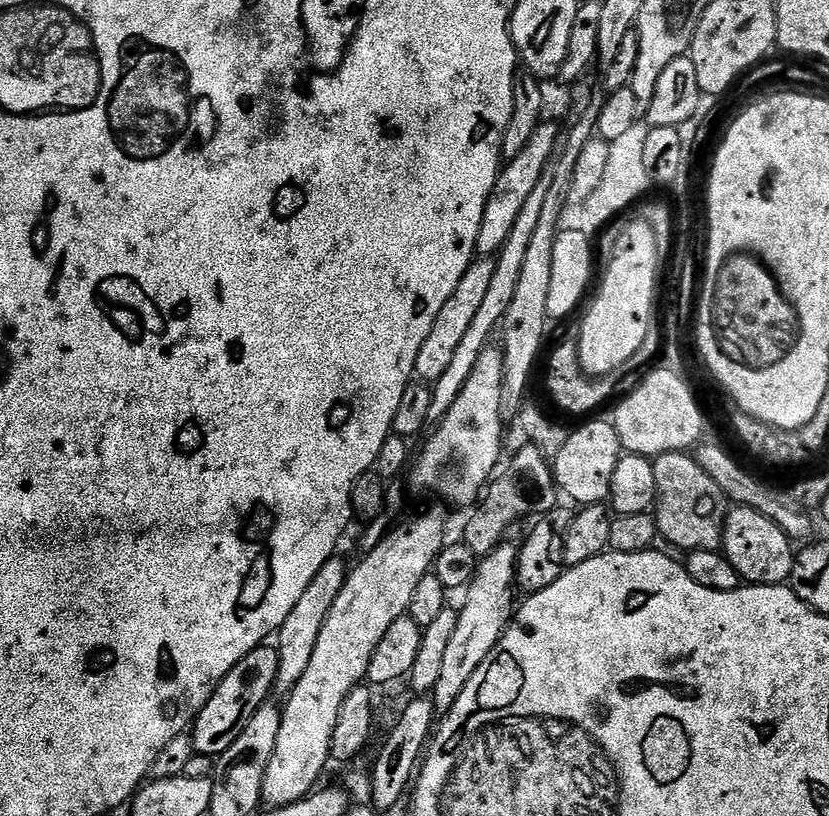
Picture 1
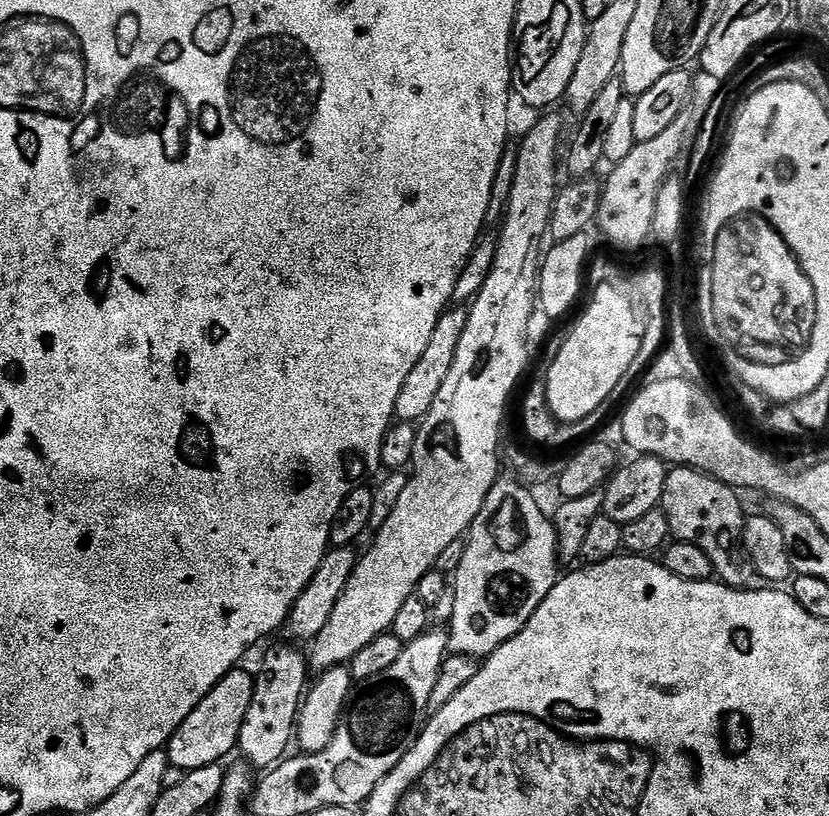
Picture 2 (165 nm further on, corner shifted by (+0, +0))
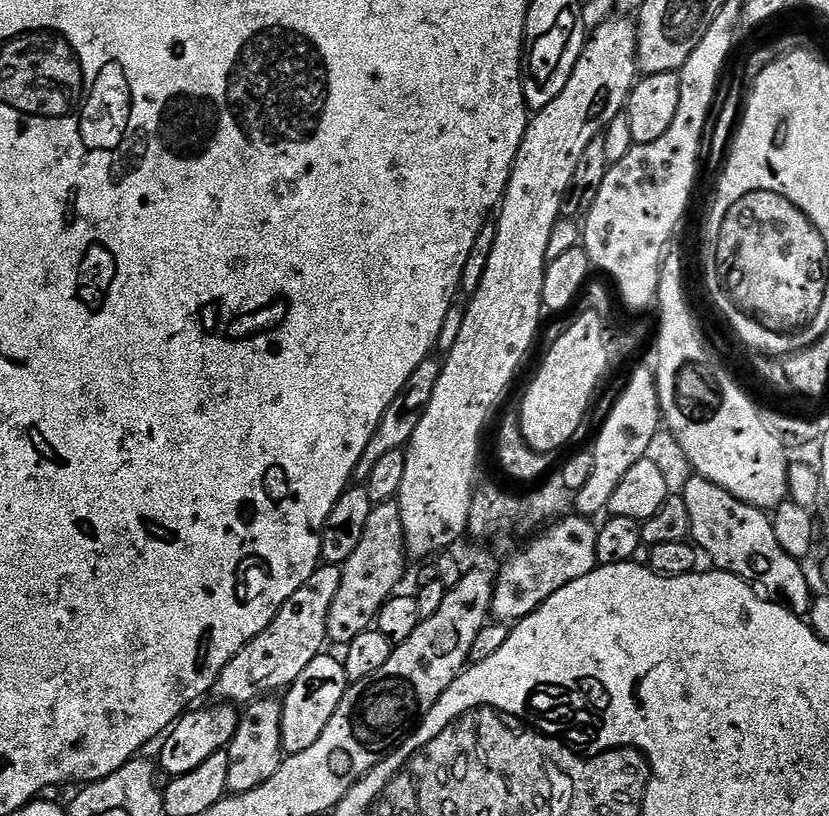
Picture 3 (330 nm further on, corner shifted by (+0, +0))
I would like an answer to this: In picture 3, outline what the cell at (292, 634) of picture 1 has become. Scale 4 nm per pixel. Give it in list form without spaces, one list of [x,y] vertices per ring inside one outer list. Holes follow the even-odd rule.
[[[269,694],[253,700],[240,712],[238,730],[226,749],[230,762],[230,774],[226,774],[228,792],[235,794],[254,790],[262,786],[274,774],[286,755],[282,746],[282,710],[283,703],[275,695]]]

